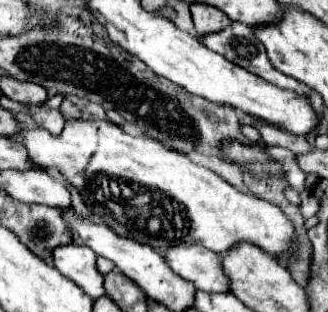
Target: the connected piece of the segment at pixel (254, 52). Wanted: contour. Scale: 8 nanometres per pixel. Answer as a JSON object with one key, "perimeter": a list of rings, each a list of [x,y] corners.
{"perimeter":[[[233,23],[231,27],[227,27],[227,31],[219,31],[219,35],[205,35],[205,37],[201,37],[201,41],[211,51],[223,55],[231,63],[245,67],[253,75],[257,75],[281,89],[297,91],[303,97],[311,95],[311,89],[305,83],[279,73],[269,63],[265,47],[255,39],[251,27],[247,27],[245,23]]]}

